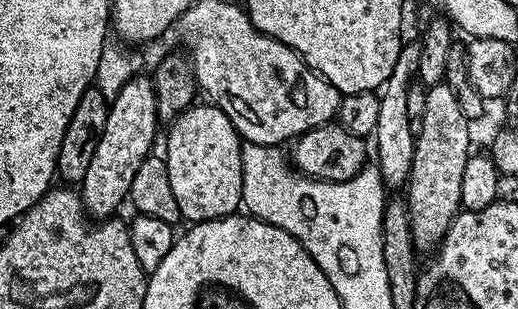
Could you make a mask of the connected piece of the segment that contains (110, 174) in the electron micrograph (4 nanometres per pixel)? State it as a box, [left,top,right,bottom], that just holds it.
[78,73,161,220]

